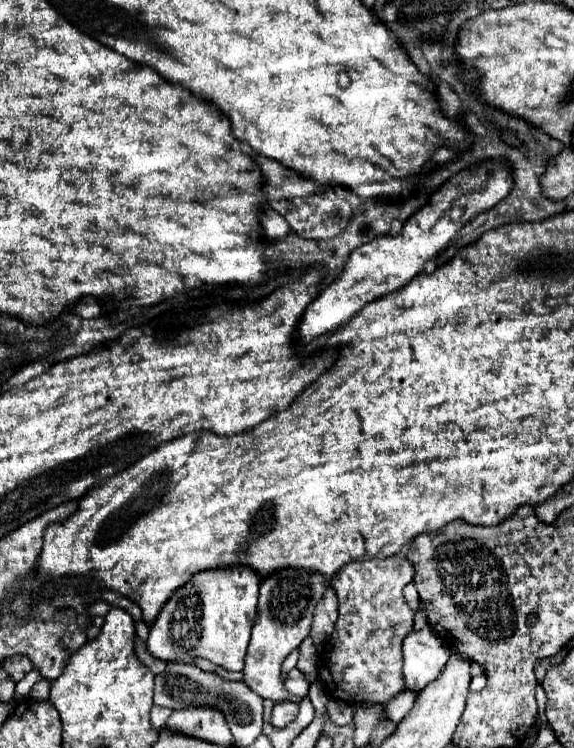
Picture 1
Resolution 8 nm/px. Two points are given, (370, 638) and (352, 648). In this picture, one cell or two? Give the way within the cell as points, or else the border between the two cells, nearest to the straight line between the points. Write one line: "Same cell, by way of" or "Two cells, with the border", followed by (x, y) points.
Same cell, by way of (367, 646)

